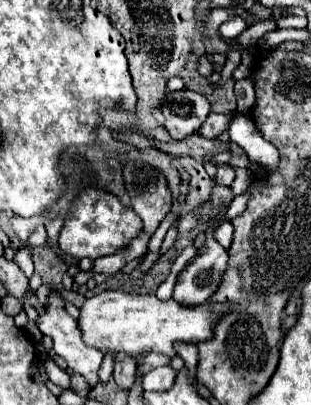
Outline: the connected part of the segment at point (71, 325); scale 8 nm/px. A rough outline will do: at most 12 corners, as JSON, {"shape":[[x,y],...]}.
{"shape":[[53,285],[37,327],[69,369],[97,385],[101,351],[81,339]]}

